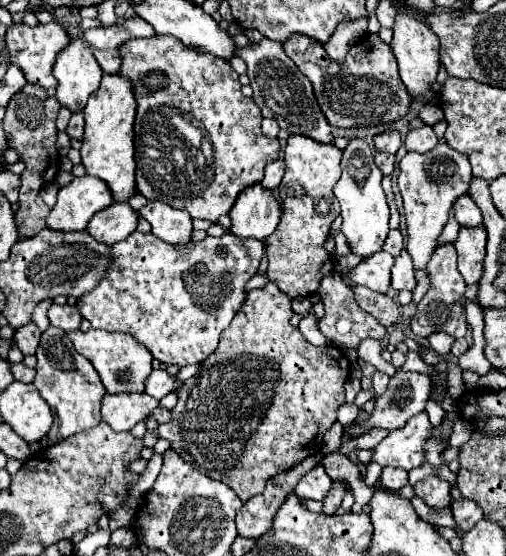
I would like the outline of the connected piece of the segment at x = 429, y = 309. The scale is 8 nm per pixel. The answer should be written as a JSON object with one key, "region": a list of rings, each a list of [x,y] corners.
{"region":[[[454,243],[440,245],[434,251],[434,255],[428,263],[428,275],[430,275],[430,289],[416,307],[416,315],[414,315],[412,325],[410,325],[412,331],[420,337],[428,337],[436,331],[446,331],[454,337],[464,337],[464,333],[468,331],[468,321],[466,321],[466,313],[464,313],[466,283],[464,283],[460,271],[456,269],[456,247],[454,247]]]}

